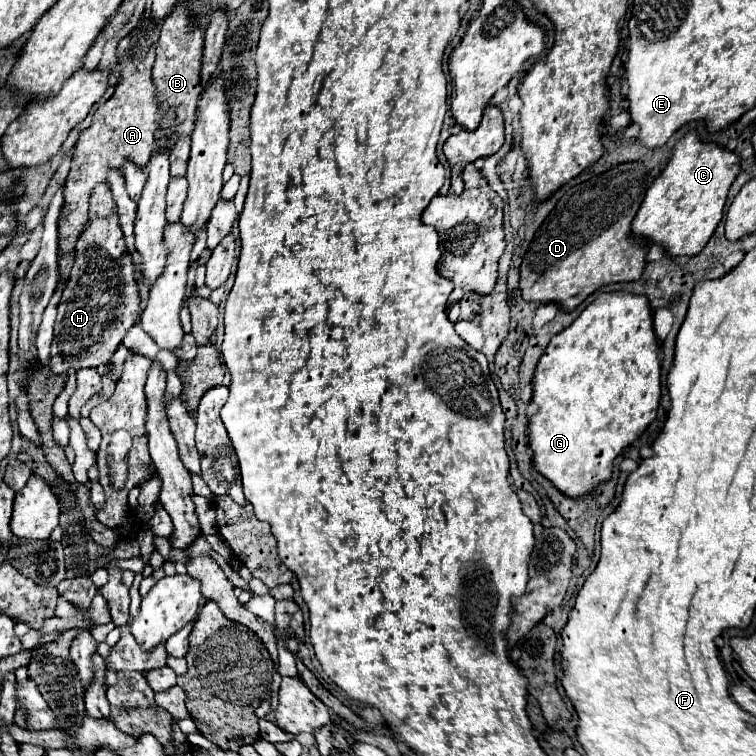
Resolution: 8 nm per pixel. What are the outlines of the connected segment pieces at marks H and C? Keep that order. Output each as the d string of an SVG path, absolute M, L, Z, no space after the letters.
M98 184L90 198L90 226L82 232L82 238L78 238L72 276L58 304L50 358L52 372L64 374L70 368L78 370L108 364L126 330L134 326L138 316L138 282L134 280L134 264L118 224L116 202L110 186Z
M696 132L686 134L674 148L664 172L648 188L632 222L632 232L664 248L674 258L696 256L722 220L728 190L740 172L740 158L716 144L704 144Z

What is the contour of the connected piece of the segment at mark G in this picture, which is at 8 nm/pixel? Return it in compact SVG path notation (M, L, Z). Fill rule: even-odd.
M604 292L600 294L564 332L560 332L558 336L552 338L552 342L548 344L544 356L540 358L536 370L534 370L534 378L532 378L532 400L538 406L538 412L534 416L530 416L528 420L528 446L532 448L532 462L534 468L546 478L550 480L564 496L568 498L584 498L590 494L590 490L594 492L602 482L608 482L612 478L612 466L616 456L630 446L646 428L648 424L656 418L658 412L658 402L660 402L660 346L654 334L654 326L652 326L652 310L646 302L646 298L638 298L634 294L628 292Z

